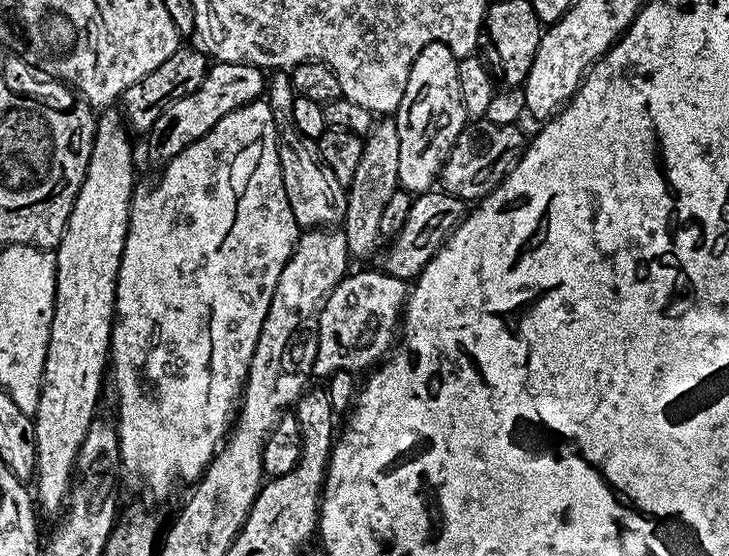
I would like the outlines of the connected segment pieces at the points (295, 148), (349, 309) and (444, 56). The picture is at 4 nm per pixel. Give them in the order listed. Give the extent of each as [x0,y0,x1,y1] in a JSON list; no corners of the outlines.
[[266,74,346,229],[316,270,410,373],[394,42,466,194]]

